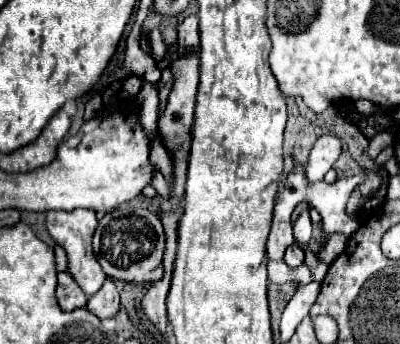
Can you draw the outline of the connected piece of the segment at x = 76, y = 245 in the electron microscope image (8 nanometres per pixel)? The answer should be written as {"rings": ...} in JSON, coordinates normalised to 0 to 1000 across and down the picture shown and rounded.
{"rings":[[[183,610],[183,616],[118,616],[118,674],[128,680],[128,692],[153,715],[163,721],[168,733],[168,791],[183,802],[183,814],[198,826],[198,837],[213,849],[213,860],[233,860],[253,826],[268,814],[263,791],[253,785],[253,773],[243,767],[238,744],[233,744],[233,727],[228,727],[228,692],[233,692],[233,674],[243,663],[243,634],[238,634],[238,610]]]}

